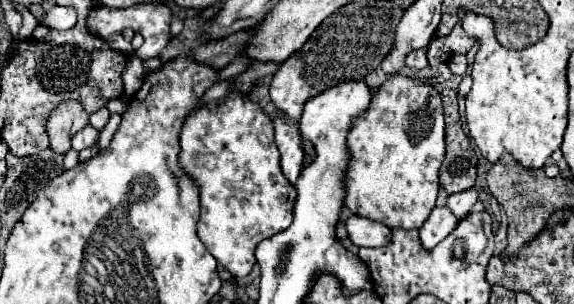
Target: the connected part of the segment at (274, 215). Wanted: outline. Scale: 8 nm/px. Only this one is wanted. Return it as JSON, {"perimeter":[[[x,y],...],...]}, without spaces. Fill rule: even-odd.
{"perimeter":[[[232,91],[226,97],[210,101],[208,105],[202,105],[198,111],[188,115],[180,133],[180,147],[180,165],[190,177],[198,181],[200,187],[202,211],[198,221],[198,237],[218,259],[218,263],[232,273],[234,279],[246,277],[256,265],[254,247],[258,247],[260,241],[284,231],[292,223],[292,209],[296,203],[296,189],[288,183],[280,169],[272,119],[246,95]]]}

